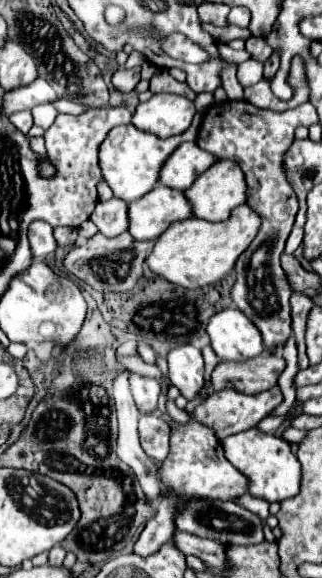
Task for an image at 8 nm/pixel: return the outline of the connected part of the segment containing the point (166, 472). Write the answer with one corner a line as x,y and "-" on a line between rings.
163,413
163,421
167,421
167,425
171,427
171,451
159,469
161,481
163,481
167,493
165,493
165,499
157,507
157,515
147,521
137,543
133,545
133,553
141,555
141,557
149,557
149,555
157,553
167,541
171,541
171,533
175,533
173,517
183,501
187,501
191,497
215,497
215,499
223,499
223,501
233,501
247,491
247,477
243,477
225,459
222,444
217,441
215,433
209,427
195,421
193,415
189,415
187,425
173,421
167,413

